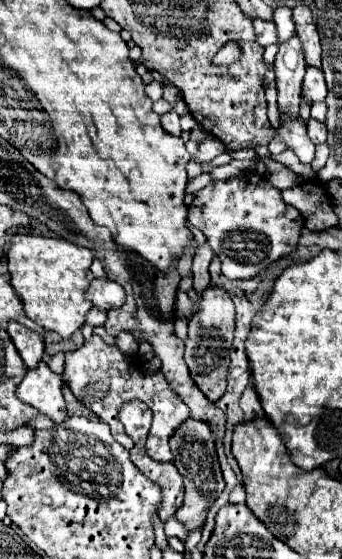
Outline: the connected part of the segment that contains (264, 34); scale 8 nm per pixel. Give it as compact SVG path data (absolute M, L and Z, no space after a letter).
M255 18L253 28L255 28L255 34L257 34L257 42L261 46L269 46L269 44L277 42L277 26L275 26L273 20Z

